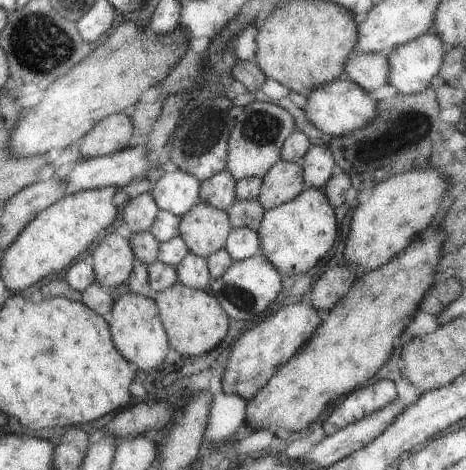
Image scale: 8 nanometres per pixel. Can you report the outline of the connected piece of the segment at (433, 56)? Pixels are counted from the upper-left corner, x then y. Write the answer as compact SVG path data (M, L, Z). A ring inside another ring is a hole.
M421 34L394 48L394 52L386 56L387 83L402 94L424 90L442 66L446 54L444 46L438 35Z

